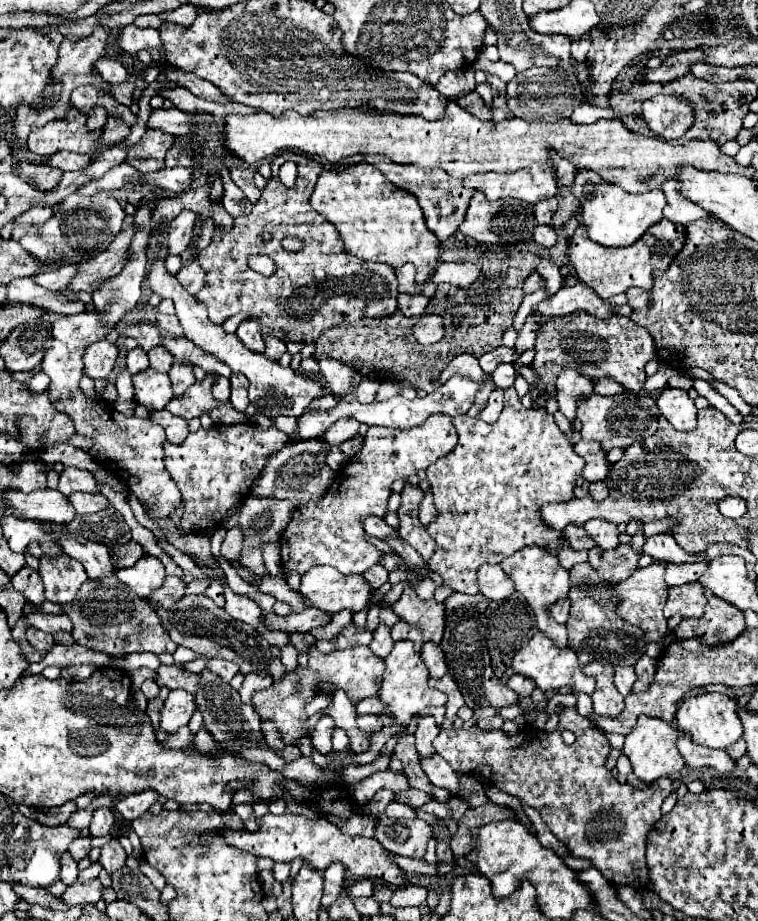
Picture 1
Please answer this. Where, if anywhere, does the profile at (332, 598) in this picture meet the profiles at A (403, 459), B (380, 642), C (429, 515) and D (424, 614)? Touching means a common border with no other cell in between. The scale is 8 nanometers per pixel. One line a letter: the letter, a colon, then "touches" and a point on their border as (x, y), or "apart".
A: touches (333, 568)
B: apart
C: apart
D: apart

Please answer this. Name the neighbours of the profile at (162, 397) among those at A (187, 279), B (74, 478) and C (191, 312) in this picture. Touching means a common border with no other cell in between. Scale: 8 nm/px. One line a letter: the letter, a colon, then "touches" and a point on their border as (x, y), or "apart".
A: apart
B: apart
C: apart

